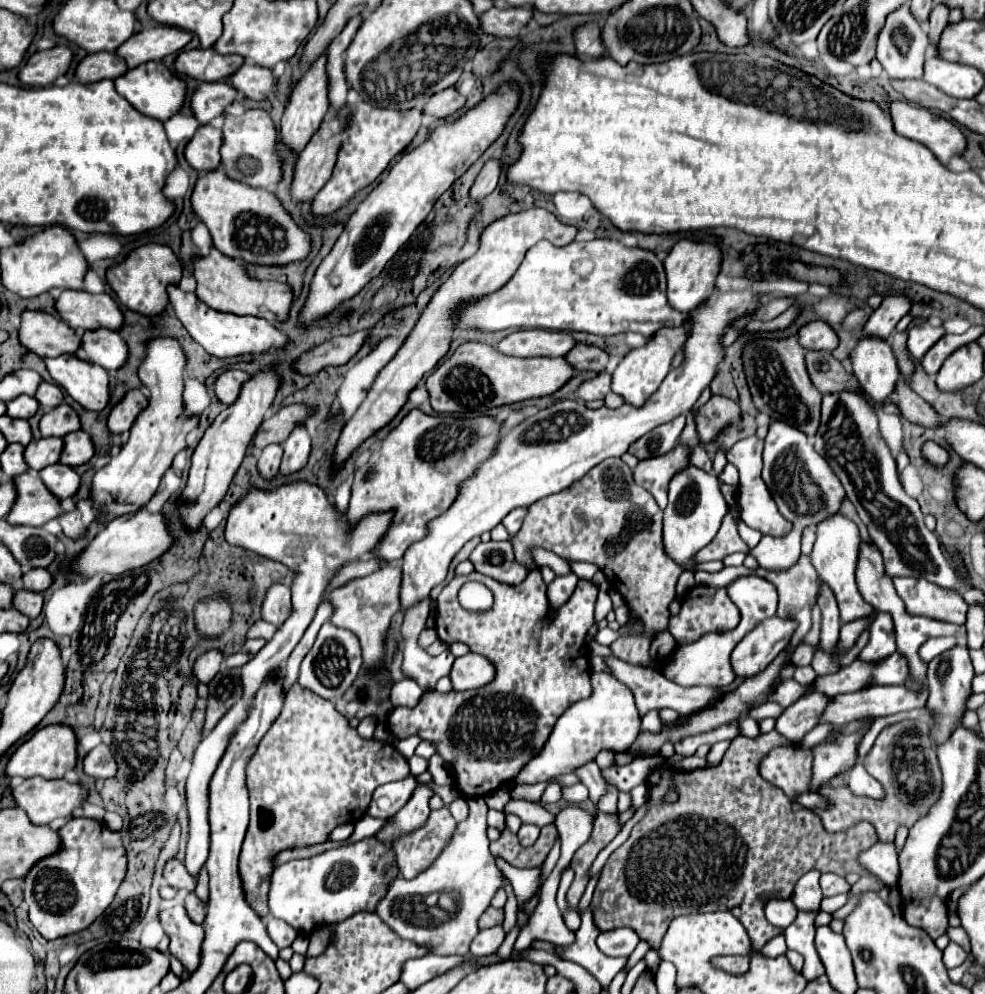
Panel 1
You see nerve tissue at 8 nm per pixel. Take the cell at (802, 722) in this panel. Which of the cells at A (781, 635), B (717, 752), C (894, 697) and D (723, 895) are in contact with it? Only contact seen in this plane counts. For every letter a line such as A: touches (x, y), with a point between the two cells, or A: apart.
A: apart
B: apart
C: touches (823, 709)
D: touches (783, 736)

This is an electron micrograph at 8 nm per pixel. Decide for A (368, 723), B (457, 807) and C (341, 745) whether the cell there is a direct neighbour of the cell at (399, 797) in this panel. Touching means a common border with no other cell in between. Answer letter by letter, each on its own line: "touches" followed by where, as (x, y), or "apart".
A: apart
B: apart
C: touches (381, 785)

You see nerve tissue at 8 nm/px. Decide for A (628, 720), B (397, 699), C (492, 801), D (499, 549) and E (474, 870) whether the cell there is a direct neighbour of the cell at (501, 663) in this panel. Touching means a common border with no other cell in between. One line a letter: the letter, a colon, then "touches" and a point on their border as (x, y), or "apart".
A: touches (555, 723)
B: touches (411, 707)
C: touches (490, 792)
D: touches (500, 581)
E: touches (475, 796)

